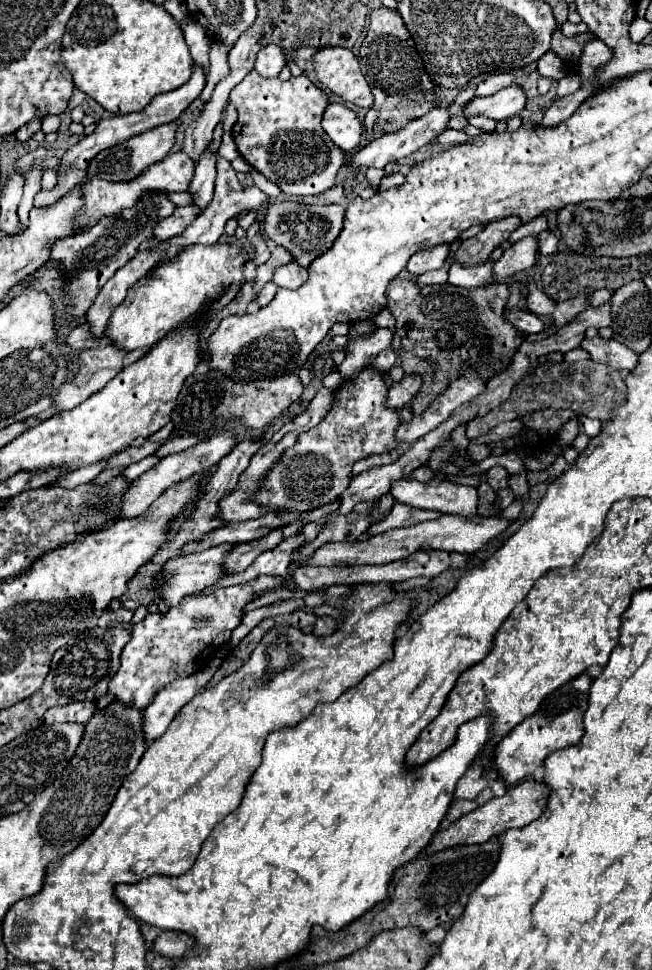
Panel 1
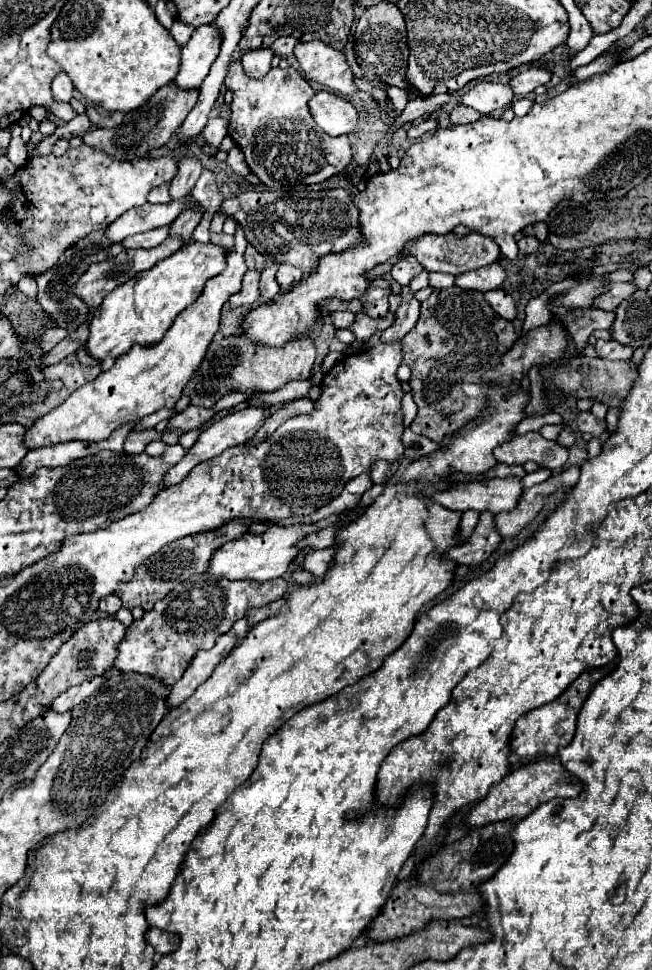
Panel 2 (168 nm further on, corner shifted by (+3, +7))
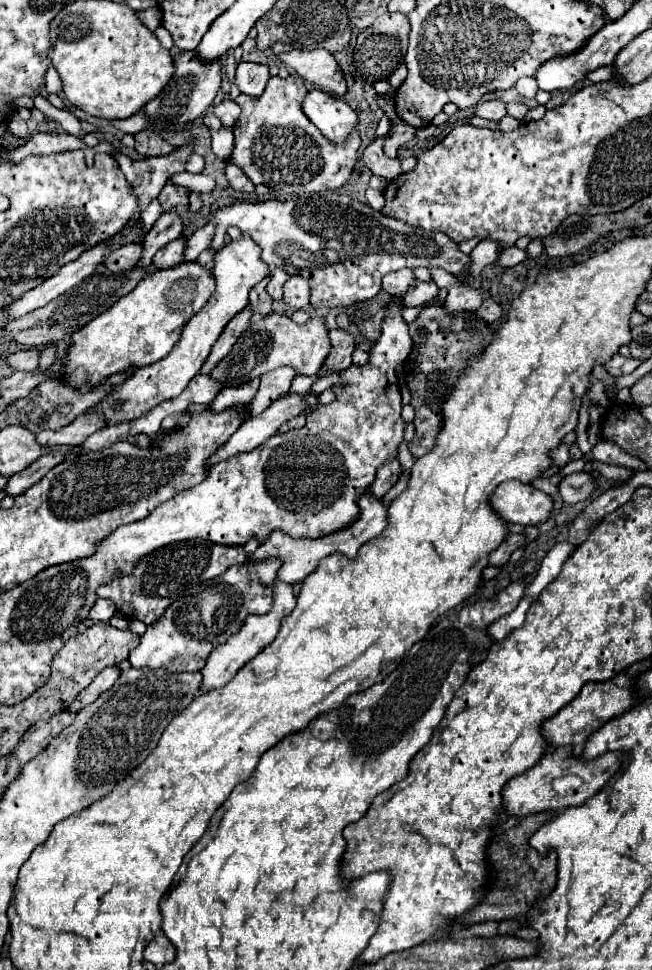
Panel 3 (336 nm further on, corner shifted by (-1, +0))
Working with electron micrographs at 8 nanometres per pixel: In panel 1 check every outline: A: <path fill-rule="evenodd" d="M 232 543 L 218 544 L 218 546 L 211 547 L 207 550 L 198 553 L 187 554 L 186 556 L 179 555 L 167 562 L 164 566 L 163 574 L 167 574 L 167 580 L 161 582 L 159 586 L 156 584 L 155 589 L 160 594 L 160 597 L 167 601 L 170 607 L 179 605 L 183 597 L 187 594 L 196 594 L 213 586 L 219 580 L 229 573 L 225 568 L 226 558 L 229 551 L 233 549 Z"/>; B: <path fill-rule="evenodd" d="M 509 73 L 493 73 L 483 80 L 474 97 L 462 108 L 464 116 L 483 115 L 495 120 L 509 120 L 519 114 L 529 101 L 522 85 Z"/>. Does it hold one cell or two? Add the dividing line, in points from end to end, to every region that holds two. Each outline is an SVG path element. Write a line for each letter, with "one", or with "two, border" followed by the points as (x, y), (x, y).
A: one
B: two, border (514, 82), (489, 95), (474, 97)

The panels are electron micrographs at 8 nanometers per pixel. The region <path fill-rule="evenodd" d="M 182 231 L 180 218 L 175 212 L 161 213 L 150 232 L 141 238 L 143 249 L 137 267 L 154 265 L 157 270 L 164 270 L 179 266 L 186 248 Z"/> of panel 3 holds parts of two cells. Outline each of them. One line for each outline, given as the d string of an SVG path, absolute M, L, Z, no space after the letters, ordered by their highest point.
M175 212L161 213L150 232L141 238L143 249L140 258L137 259L137 267L146 268L151 265L152 258L160 248L164 248L177 238L182 238L182 231L180 218Z
M177 238L170 242L164 248L160 248L159 252L152 258L151 265L154 265L157 270L164 270L179 266L183 261L186 244L183 238Z

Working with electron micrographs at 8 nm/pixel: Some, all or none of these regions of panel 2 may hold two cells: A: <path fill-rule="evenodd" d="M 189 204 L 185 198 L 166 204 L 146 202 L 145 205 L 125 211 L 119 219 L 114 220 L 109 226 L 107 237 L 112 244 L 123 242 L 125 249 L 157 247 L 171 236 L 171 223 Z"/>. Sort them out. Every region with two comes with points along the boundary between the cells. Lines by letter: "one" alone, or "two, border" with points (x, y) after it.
A: two, border (170, 225), (165, 224), (142, 232), (136, 232), (127, 236), (123, 241)

